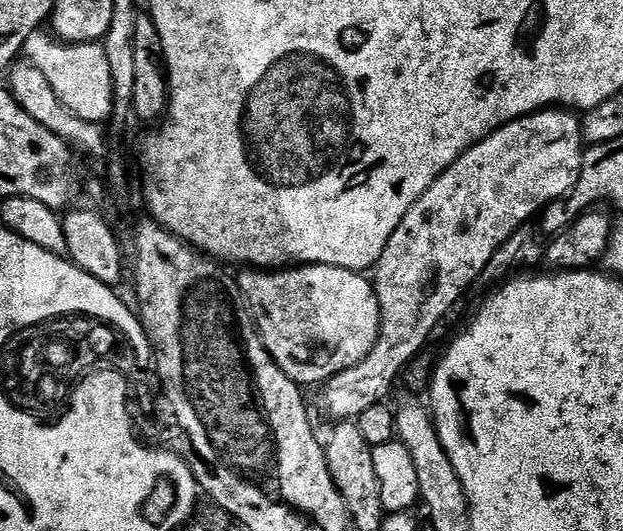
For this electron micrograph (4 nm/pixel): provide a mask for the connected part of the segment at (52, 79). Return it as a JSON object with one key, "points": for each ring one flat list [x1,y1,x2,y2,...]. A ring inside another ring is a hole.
{"points":[[39,29,28,37,24,48,24,55,29,62,44,73,48,85,56,93,60,101,76,117,84,121,105,124,113,109,112,74,108,67,108,58,101,42,96,43,64,43,53,34]]}

